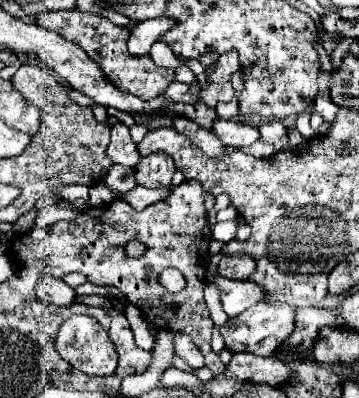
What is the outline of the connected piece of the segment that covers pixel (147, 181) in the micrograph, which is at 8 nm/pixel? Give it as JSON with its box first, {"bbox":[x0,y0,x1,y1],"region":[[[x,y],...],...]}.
{"bbox":[134,154,174,188],"region":[[[150,154],[142,158],[134,168],[136,184],[146,188],[166,188],[174,176],[174,162],[168,154]]]}

